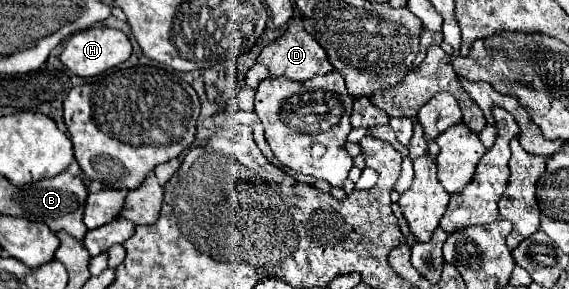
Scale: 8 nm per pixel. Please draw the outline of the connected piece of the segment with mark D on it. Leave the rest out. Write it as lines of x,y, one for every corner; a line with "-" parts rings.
299,16
289,22
289,28
287,28
285,36
281,36
279,40
275,40
273,44
267,44
261,50
257,62
263,64
263,66
267,66
271,76
285,76
289,80
309,80
309,78
317,76
317,74
329,74
329,72
333,72
333,66
329,64
325,50
303,28

